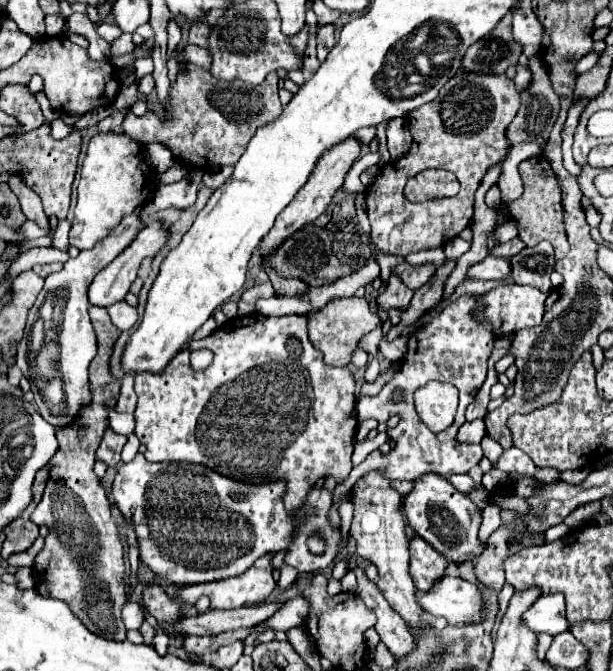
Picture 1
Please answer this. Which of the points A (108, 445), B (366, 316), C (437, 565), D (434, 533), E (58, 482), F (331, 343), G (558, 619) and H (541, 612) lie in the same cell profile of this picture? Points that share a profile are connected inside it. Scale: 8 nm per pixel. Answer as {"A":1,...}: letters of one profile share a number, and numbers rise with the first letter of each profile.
{"A":1,"B":2,"C":3,"D":4,"E":5,"F":2,"G":6,"H":6}

